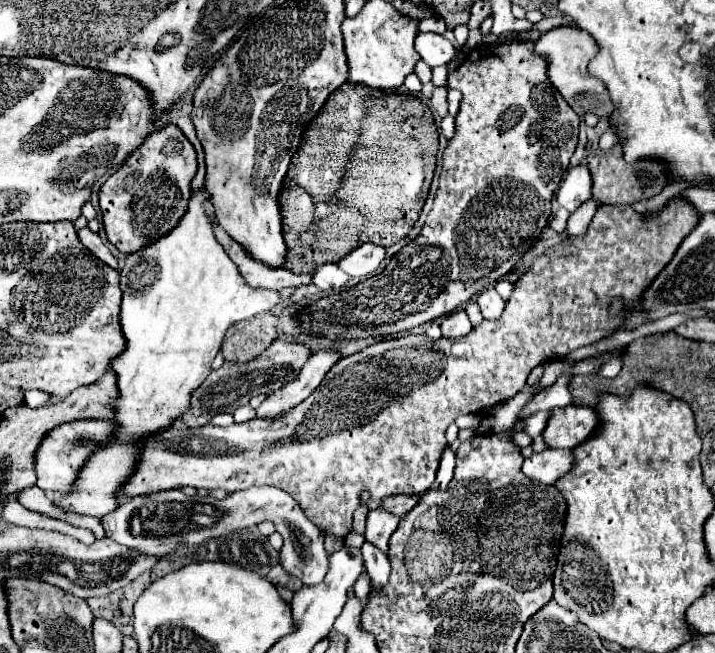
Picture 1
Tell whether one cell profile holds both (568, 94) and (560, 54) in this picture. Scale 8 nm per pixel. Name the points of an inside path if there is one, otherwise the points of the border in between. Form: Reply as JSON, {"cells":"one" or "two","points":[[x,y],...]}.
{"cells":"one","points":[[563,74]]}

